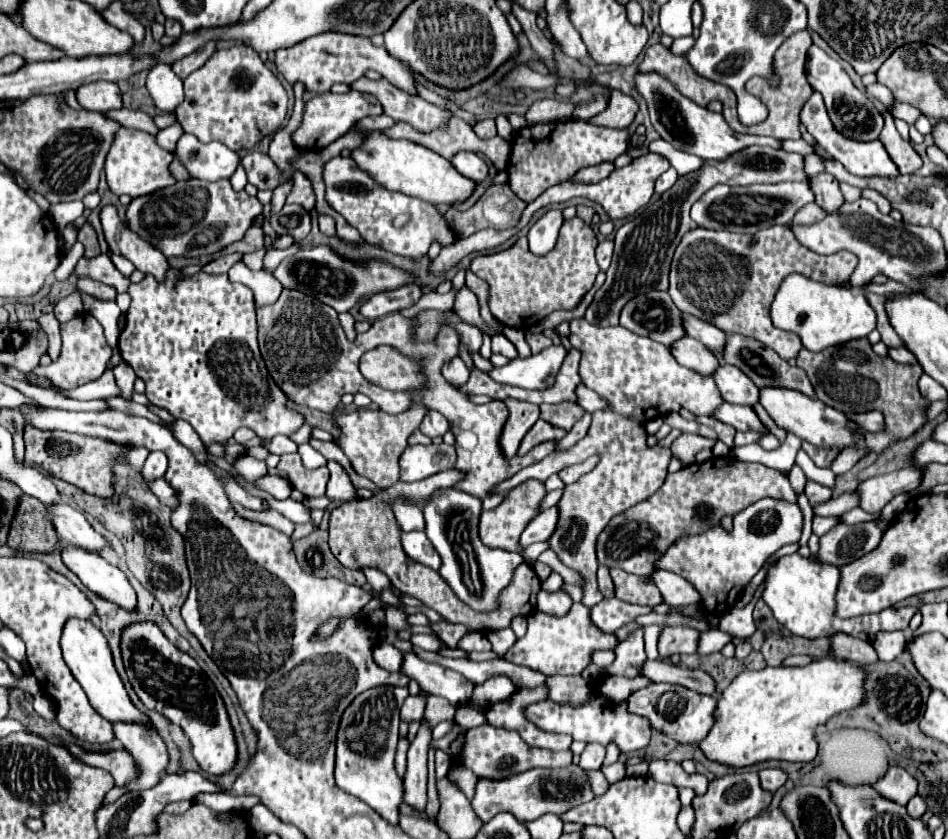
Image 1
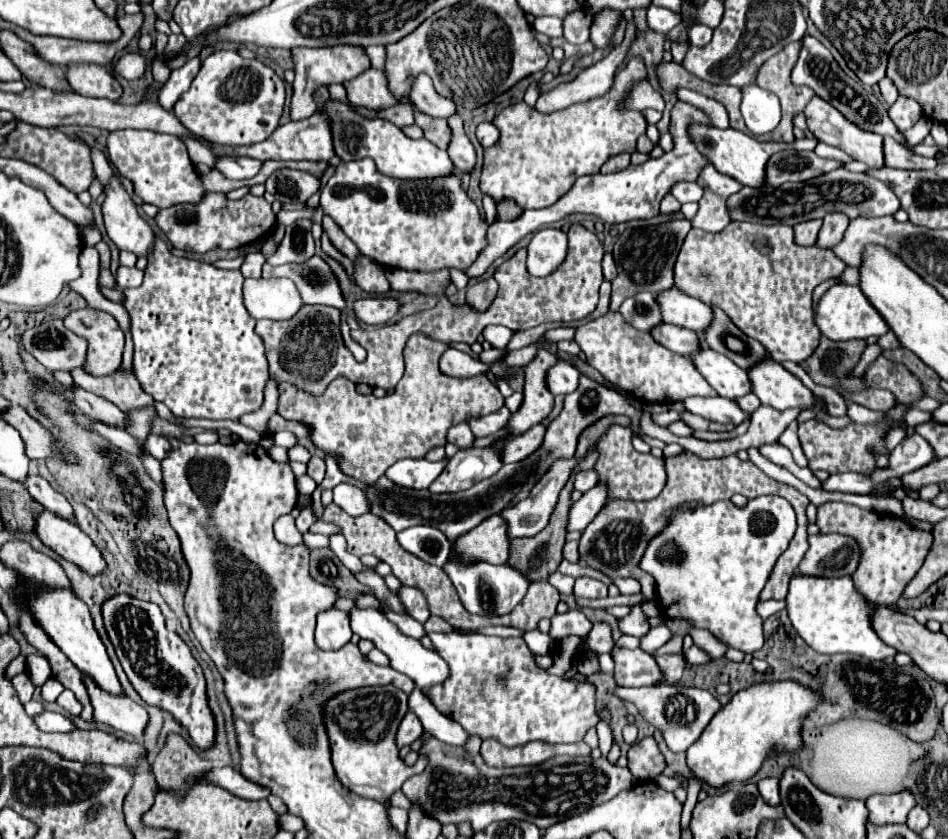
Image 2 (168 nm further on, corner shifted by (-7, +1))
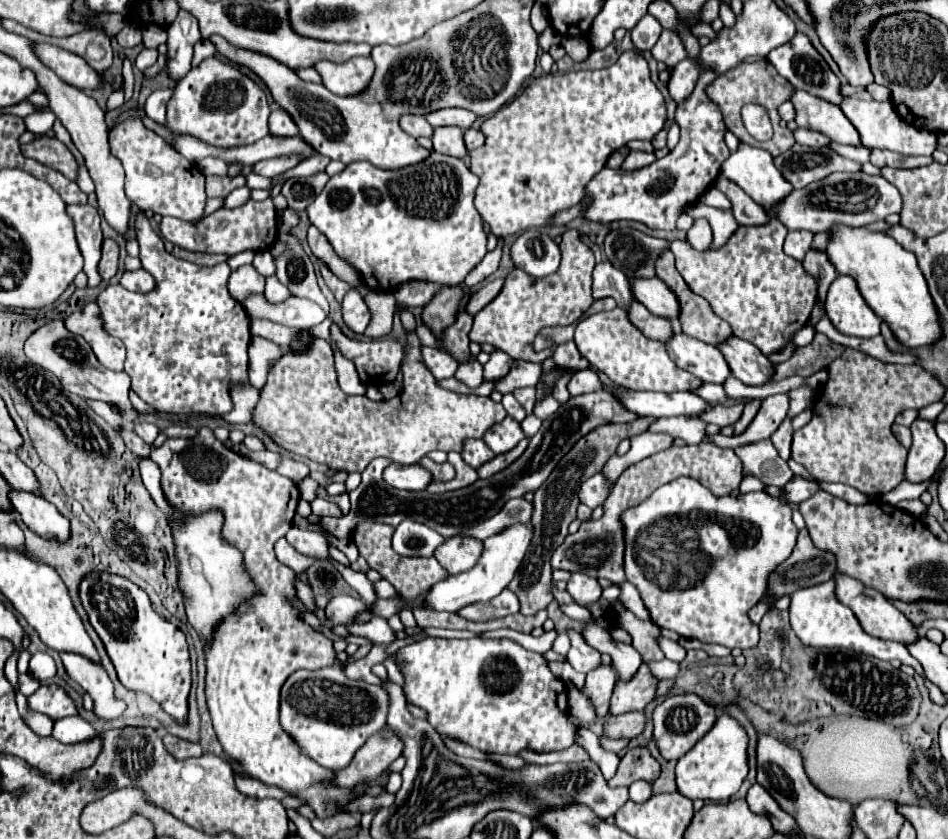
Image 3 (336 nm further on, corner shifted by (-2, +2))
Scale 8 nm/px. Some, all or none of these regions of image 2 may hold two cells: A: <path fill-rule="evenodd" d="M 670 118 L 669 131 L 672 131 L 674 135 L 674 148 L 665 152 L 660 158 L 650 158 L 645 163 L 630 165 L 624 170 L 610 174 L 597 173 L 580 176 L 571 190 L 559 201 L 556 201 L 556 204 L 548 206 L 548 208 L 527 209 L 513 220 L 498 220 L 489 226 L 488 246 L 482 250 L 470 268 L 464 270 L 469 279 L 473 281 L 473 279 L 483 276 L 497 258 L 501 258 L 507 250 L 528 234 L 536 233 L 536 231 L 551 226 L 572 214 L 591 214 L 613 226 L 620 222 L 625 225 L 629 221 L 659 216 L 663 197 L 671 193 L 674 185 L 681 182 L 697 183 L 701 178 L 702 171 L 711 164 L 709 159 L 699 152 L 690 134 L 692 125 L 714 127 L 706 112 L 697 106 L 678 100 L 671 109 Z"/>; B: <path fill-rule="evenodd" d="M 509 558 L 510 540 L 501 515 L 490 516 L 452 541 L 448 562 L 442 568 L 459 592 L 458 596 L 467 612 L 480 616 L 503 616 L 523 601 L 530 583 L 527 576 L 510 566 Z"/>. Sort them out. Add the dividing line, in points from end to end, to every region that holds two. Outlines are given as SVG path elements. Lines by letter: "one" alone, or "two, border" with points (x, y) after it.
A: one
B: two, border (448, 561), (455, 560), (463, 564), (477, 561), (494, 564), (507, 563)

